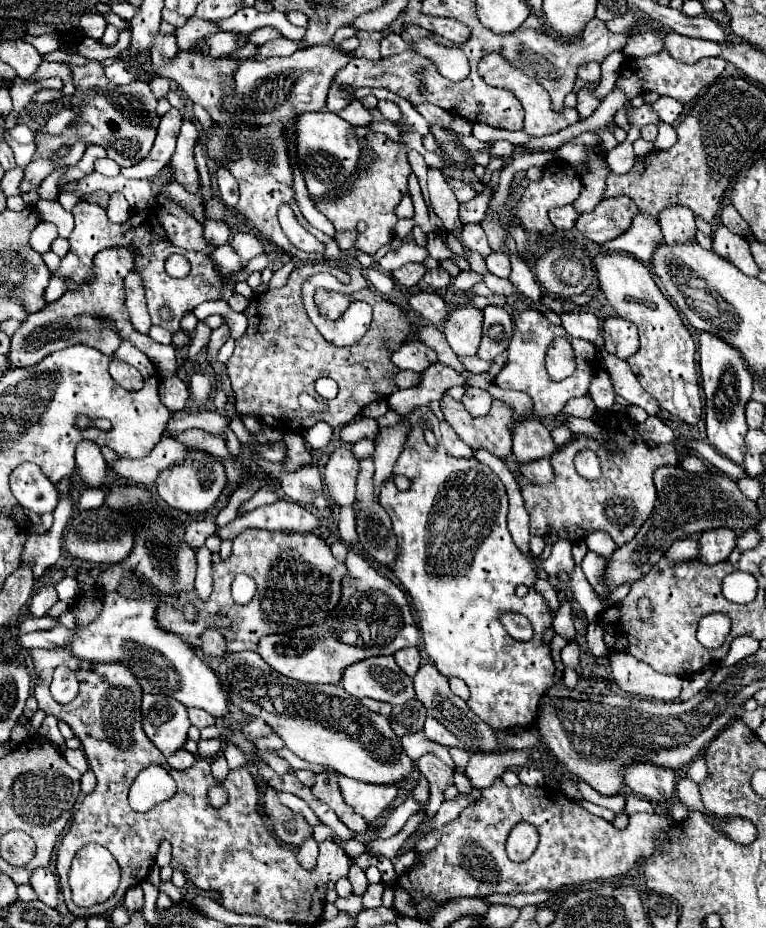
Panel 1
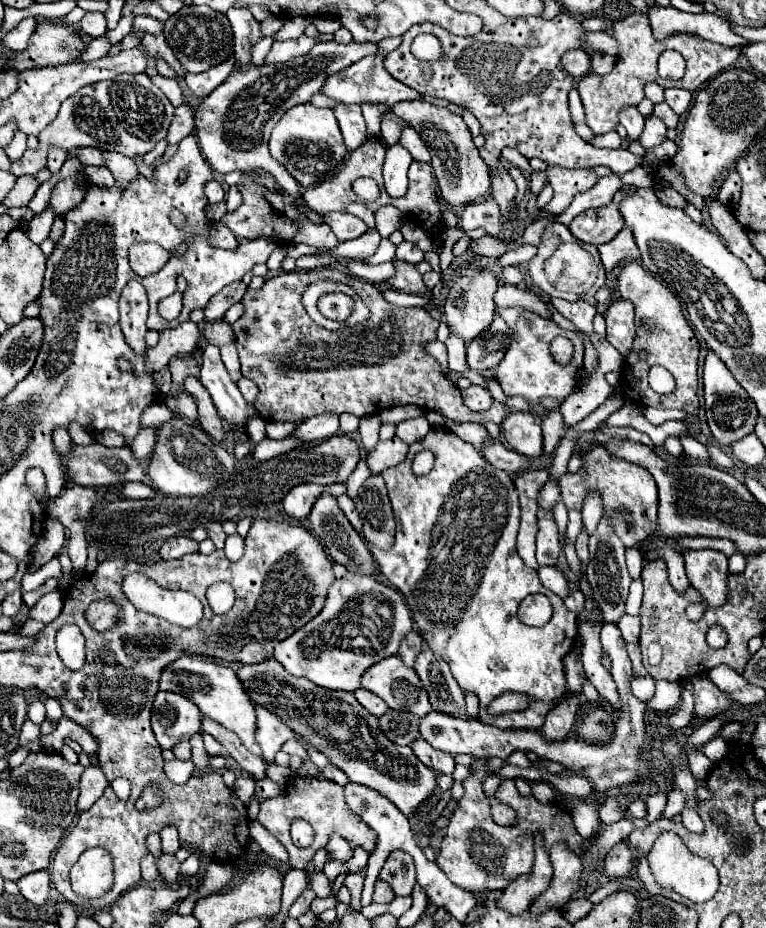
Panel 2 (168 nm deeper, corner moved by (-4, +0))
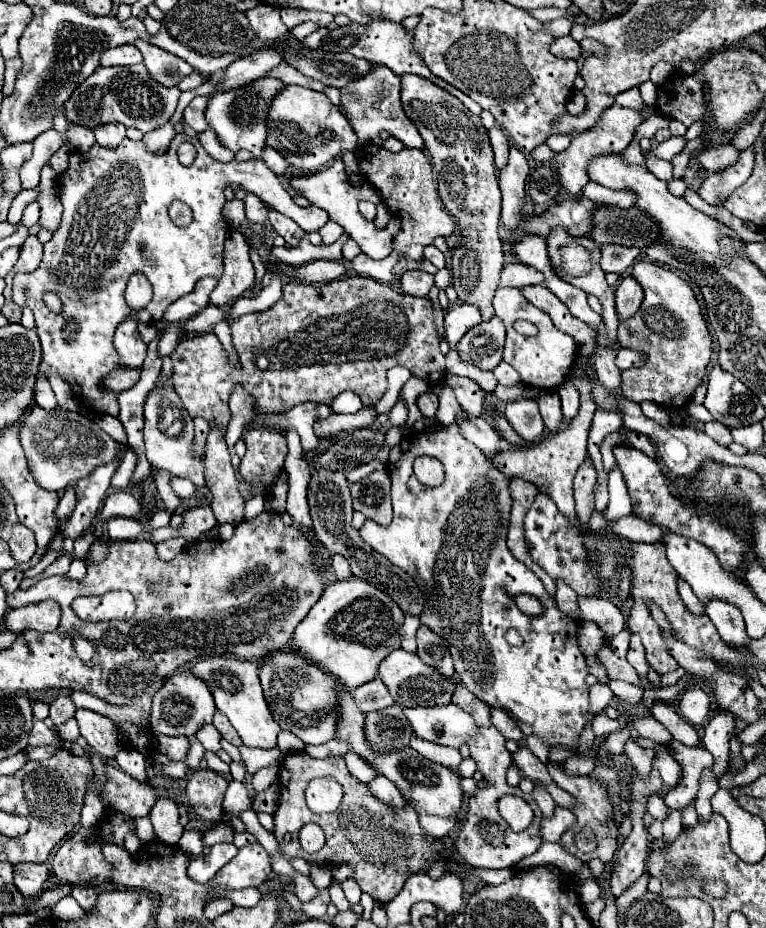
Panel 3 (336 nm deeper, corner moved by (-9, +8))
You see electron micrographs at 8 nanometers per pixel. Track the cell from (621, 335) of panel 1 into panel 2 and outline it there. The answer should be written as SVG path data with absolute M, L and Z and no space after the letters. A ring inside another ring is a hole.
M615 301L605 315L607 321L607 341L627 357L635 341L635 313L629 301Z

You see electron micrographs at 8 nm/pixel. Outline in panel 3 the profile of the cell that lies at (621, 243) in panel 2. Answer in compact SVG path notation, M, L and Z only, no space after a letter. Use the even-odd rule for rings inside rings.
M604 245L600 257L600 269L604 273L624 275L632 263L638 259L640 251L636 247L620 247L620 245Z

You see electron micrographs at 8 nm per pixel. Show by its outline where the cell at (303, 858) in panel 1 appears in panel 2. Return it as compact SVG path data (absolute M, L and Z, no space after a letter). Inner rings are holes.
M305 869L305 871L309 873L309 887L317 893L317 897L329 897L331 883L325 877L325 873L323 871L309 871L309 869Z

